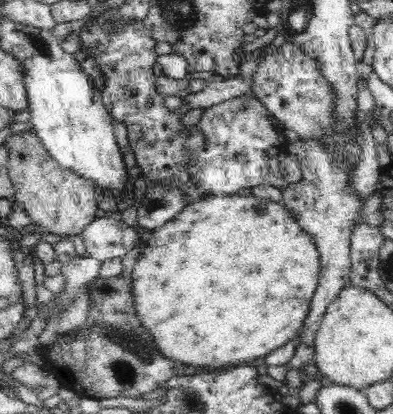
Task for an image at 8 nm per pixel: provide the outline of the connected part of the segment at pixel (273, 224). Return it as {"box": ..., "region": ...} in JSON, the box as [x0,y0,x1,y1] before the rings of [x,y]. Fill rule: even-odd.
{"box":[131,194,320,371],"region":[[[226,194],[220,196],[205,196],[186,205],[170,222],[152,232],[152,237],[145,240],[144,251],[139,257],[131,273],[132,294],[135,299],[136,314],[139,315],[140,325],[152,335],[156,349],[160,355],[181,362],[186,366],[196,367],[199,371],[221,370],[226,366],[239,366],[260,362],[278,348],[282,348],[292,338],[297,338],[304,319],[311,309],[312,295],[319,285],[320,259],[315,239],[298,223],[298,218],[282,202],[272,202],[257,196],[240,196]]]}

